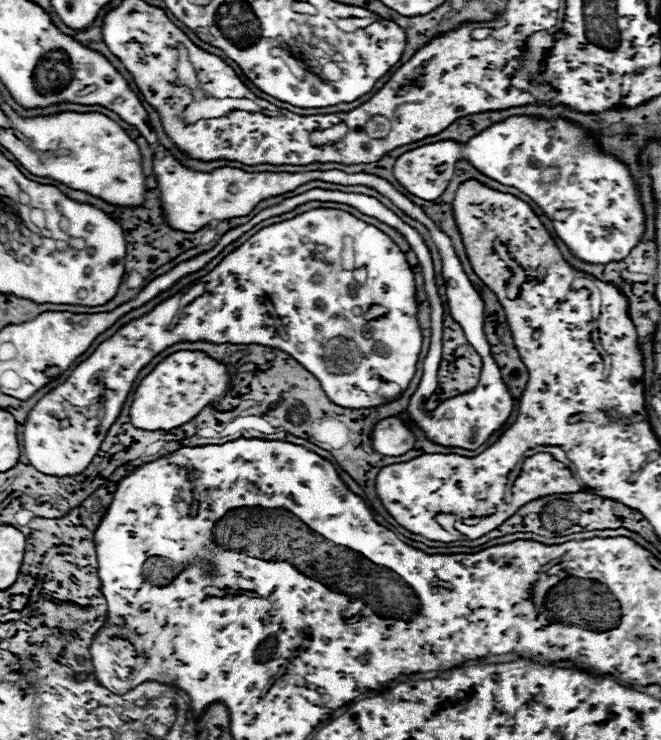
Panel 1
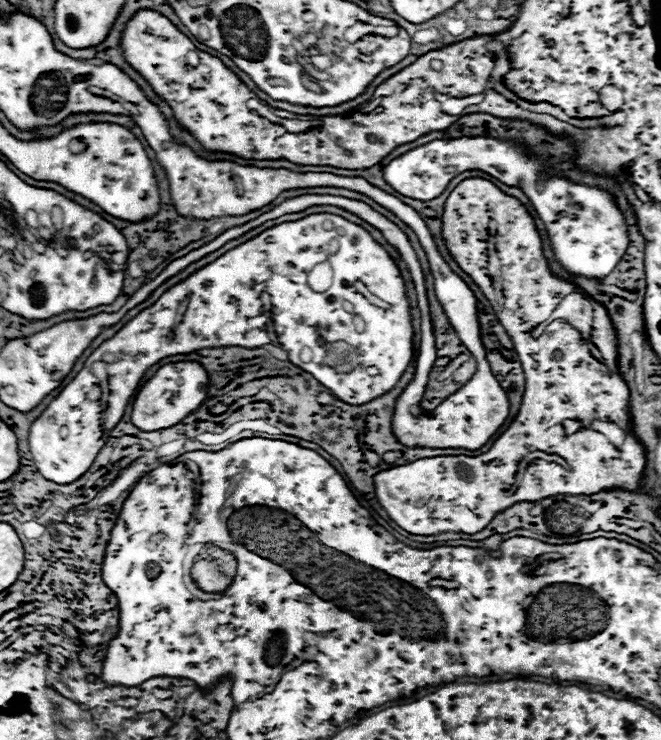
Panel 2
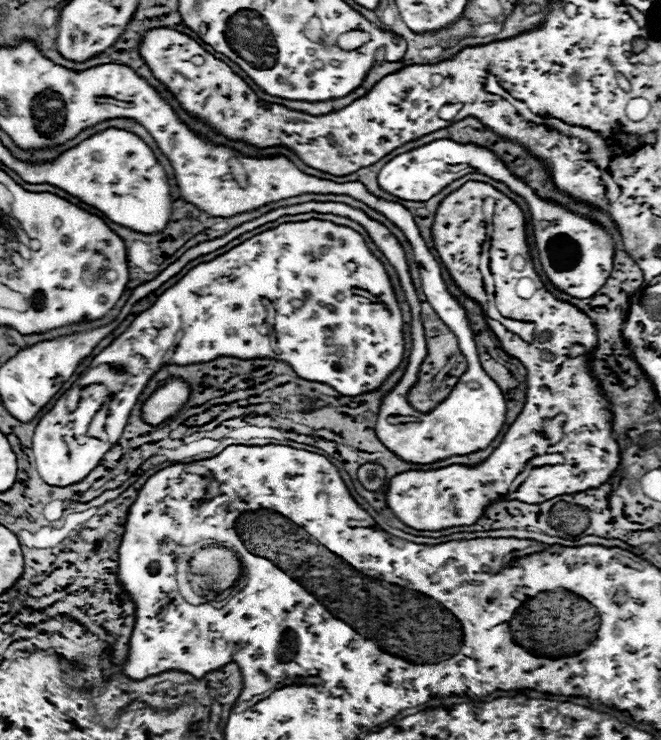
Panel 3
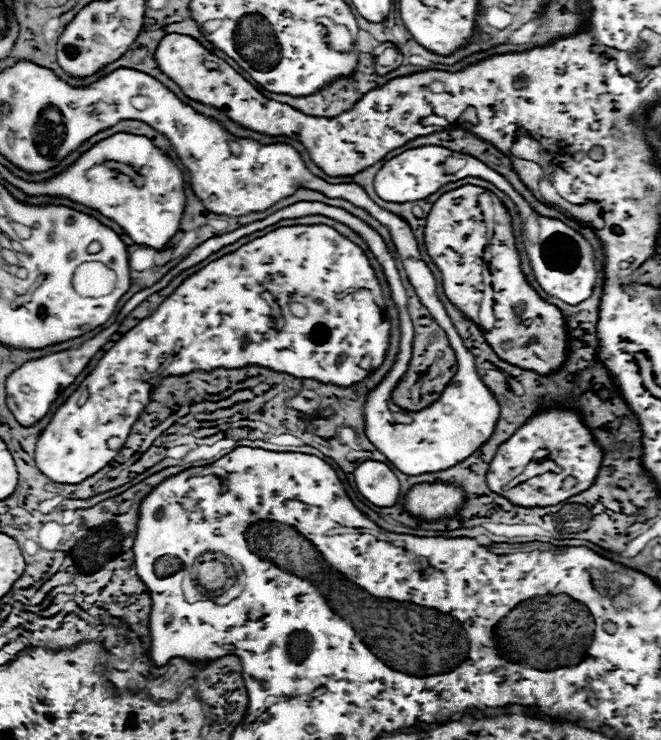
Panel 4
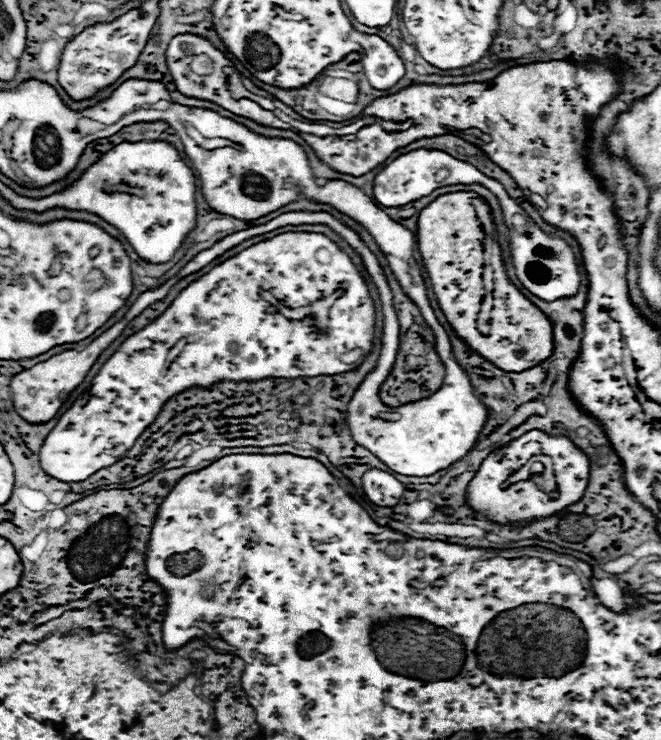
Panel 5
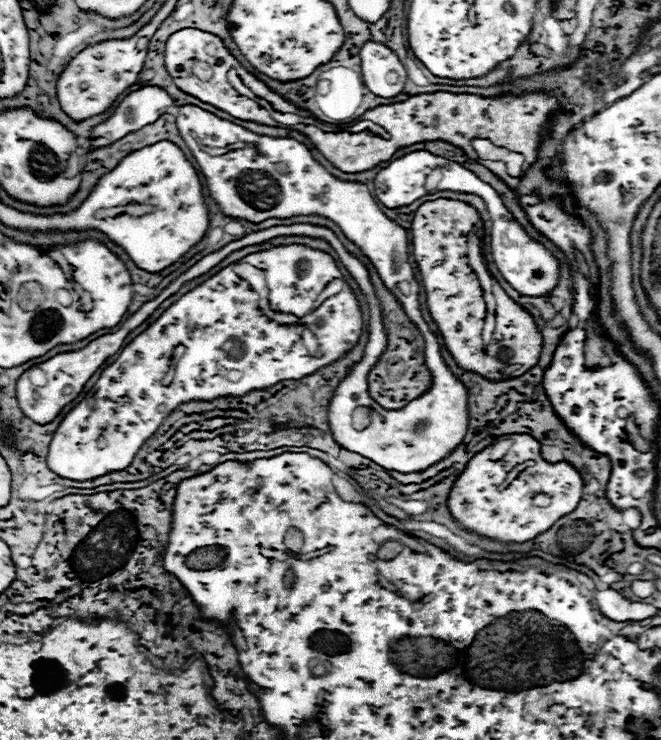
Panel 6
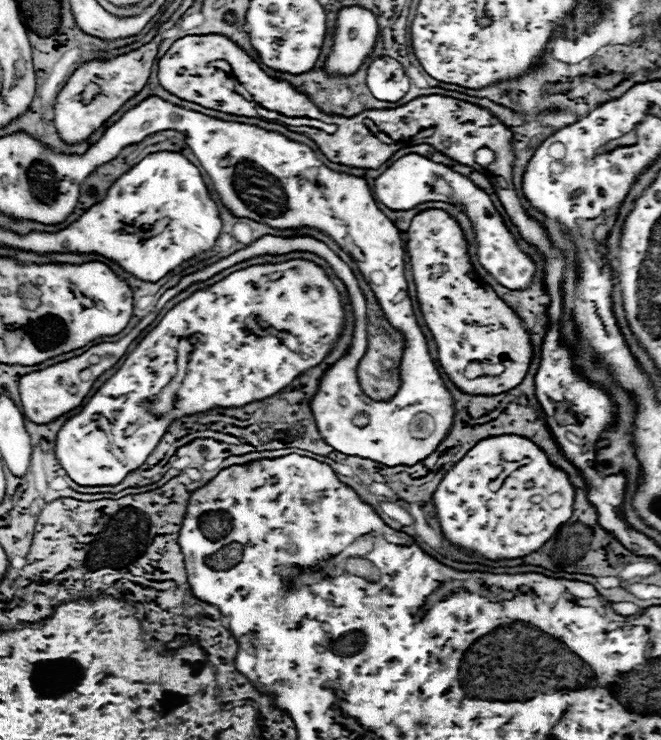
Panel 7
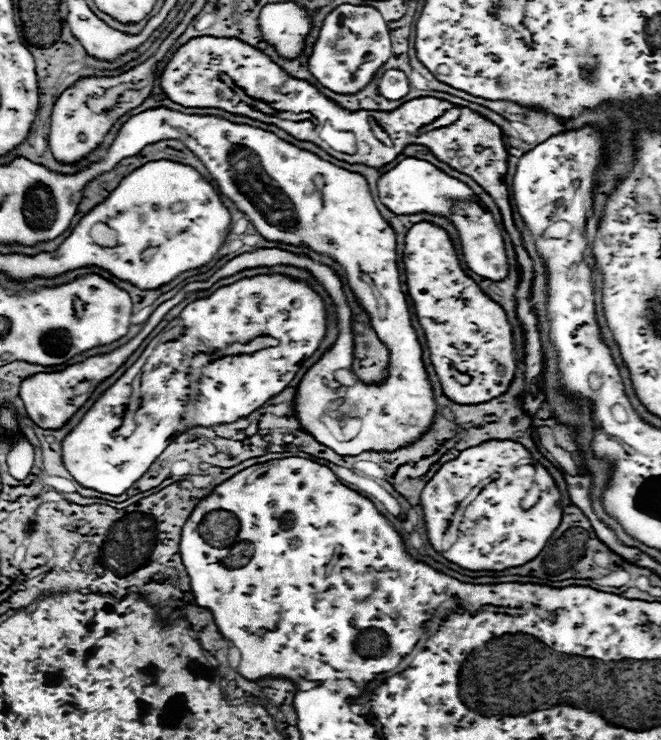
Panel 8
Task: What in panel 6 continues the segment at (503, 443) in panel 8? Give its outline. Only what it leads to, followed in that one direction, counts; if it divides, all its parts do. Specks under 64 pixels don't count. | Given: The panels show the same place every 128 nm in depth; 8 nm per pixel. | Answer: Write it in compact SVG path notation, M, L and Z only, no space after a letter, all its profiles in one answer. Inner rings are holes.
M512 434L510 440L514 442L512 448L508 450L508 454L504 456L504 460L496 460L492 462L488 458L488 452L482 450L478 454L474 454L466 466L474 466L474 464L488 464L484 466L486 472L470 472L472 476L474 474L482 474L480 478L486 476L486 480L480 480L480 486L476 488L470 488L468 486L468 480L466 480L466 468L462 470L462 474L456 478L454 486L452 486L452 492L448 496L448 510L452 514L452 518L462 526L466 528L468 532L474 532L482 538L490 538L490 540L496 540L496 542L502 542L502 544L508 544L508 542L516 542L516 544L524 544L528 540L534 540L538 534L544 534L548 528L552 528L552 524L556 524L556 520L560 520L562 516L570 514L576 506L578 506L578 500L582 496L582 476L568 464L568 462L558 462L558 464L548 464L542 456L540 456L540 442L534 440L532 436L528 434ZM524 460L534 460L536 464L532 468L526 468L518 480L514 480L506 490L498 490L496 484L500 484L504 480L504 474L524 462ZM488 470L498 470L498 480L494 484L488 484ZM542 494L550 500L548 506L536 506L534 504L534 498Z

